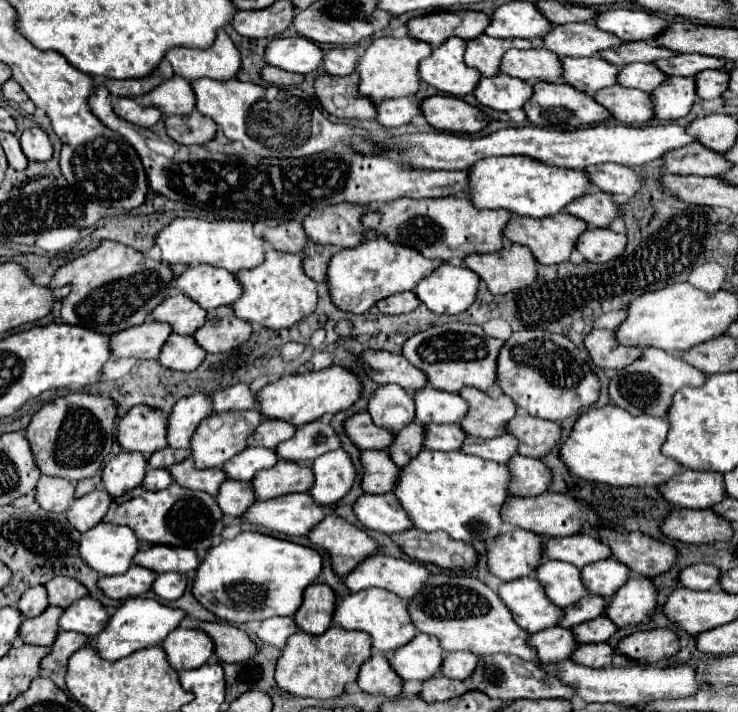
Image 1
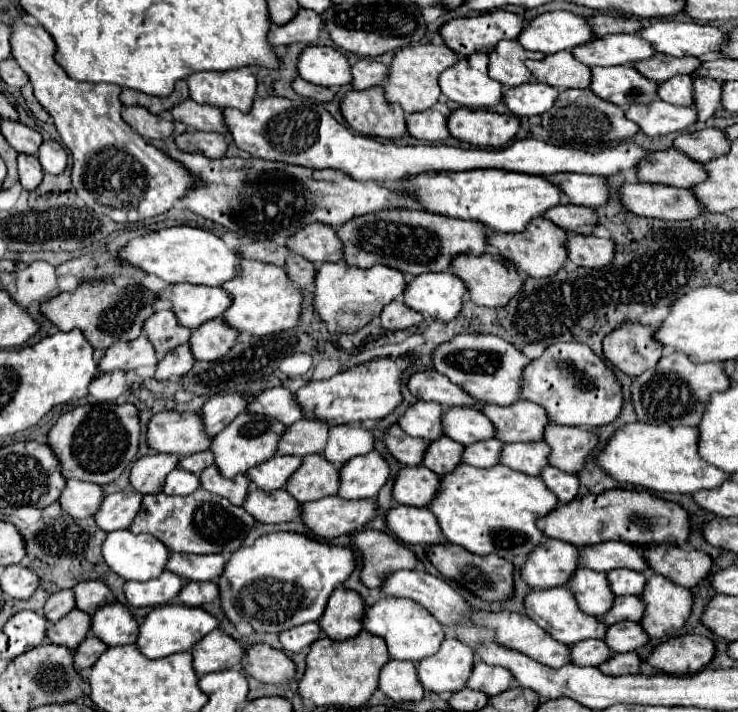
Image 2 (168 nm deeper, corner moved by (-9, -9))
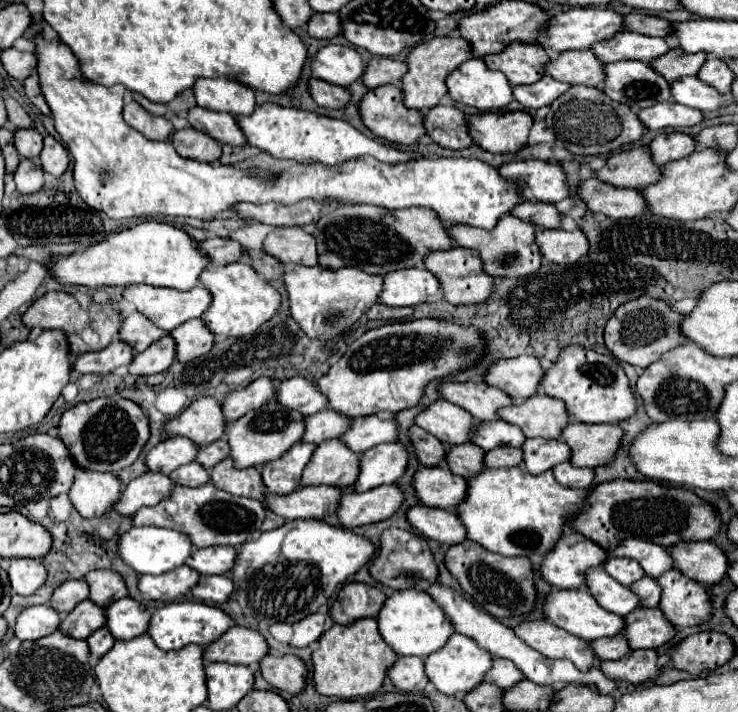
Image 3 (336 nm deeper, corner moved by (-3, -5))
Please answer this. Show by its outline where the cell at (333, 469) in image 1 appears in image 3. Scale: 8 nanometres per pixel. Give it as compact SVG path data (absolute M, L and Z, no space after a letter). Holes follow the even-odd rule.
M380 443L360 455L360 473L354 491L370 491L380 485L394 483L406 469L408 451L400 443Z

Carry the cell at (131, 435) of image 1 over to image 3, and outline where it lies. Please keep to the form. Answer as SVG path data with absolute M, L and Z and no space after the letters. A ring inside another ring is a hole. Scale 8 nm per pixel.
M200 397L182 415L168 421L162 433L164 437L188 437L202 447L220 439L224 425L226 421L220 411L220 401L214 397Z

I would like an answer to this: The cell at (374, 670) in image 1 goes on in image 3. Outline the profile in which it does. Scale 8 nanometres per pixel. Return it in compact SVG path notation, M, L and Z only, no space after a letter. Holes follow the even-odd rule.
M398 657L396 663L388 667L386 675L392 685L402 693L422 693L428 683L424 661L420 657Z

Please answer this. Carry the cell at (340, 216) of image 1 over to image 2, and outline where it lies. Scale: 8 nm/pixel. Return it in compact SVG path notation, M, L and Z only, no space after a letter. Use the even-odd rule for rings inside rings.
M306 225L294 237L288 237L286 247L314 265L338 263L342 259L342 243L336 237L336 231L326 225Z

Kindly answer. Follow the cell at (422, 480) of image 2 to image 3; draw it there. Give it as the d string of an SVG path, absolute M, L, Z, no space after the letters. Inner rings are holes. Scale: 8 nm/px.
M422 467L412 477L416 497L426 507L440 507L454 511L464 499L466 481L464 477L452 475L446 467Z

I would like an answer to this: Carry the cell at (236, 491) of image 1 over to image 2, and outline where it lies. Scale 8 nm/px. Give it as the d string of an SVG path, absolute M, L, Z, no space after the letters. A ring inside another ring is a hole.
M260 489L250 491L250 497L246 497L244 509L258 517L260 523L282 523L282 521L294 521L300 517L300 503L290 497L286 489L280 489L278 493L266 493Z

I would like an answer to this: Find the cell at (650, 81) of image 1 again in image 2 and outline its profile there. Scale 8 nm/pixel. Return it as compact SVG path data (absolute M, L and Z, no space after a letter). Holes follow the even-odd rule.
M678 75L678 77L672 77L670 81L660 83L658 95L660 95L662 101L672 103L672 105L694 107L694 87L692 87L692 77L688 77L688 75Z

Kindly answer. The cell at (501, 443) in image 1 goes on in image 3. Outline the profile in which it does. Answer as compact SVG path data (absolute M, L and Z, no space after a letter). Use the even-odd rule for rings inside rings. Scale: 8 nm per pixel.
M526 439L520 449L524 453L524 467L532 475L540 475L570 457L570 447L562 439Z

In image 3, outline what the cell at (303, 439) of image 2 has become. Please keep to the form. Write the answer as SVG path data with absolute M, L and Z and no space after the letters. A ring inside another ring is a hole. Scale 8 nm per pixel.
M324 409L324 411L316 413L316 415L308 415L304 419L304 425L306 425L306 429L304 429L302 441L320 445L322 441L340 437L348 429L350 419L340 417L340 413L336 413L332 409Z

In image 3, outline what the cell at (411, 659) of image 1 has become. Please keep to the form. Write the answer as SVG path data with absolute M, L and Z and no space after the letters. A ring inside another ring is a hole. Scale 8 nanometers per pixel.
M452 633L452 637L448 639L448 645L444 645L440 653L432 653L432 657L424 659L424 669L430 683L434 683L434 687L446 695L468 693L470 689L482 683L482 677L490 667L492 667L492 655L480 649L470 637L464 637L460 633Z

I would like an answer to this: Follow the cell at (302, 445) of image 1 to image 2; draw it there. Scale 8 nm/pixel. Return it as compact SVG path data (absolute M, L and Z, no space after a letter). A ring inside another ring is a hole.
M336 425L330 429L330 441L324 449L324 457L338 467L352 457L366 455L374 449L374 433L360 425Z

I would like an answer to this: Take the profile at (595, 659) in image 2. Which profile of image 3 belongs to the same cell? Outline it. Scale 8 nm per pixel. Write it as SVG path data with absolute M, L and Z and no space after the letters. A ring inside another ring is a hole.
M624 635L600 637L600 641L590 641L590 645L592 645L592 649L596 649L596 657L600 657L600 661L620 659L630 653L630 647L628 647Z

